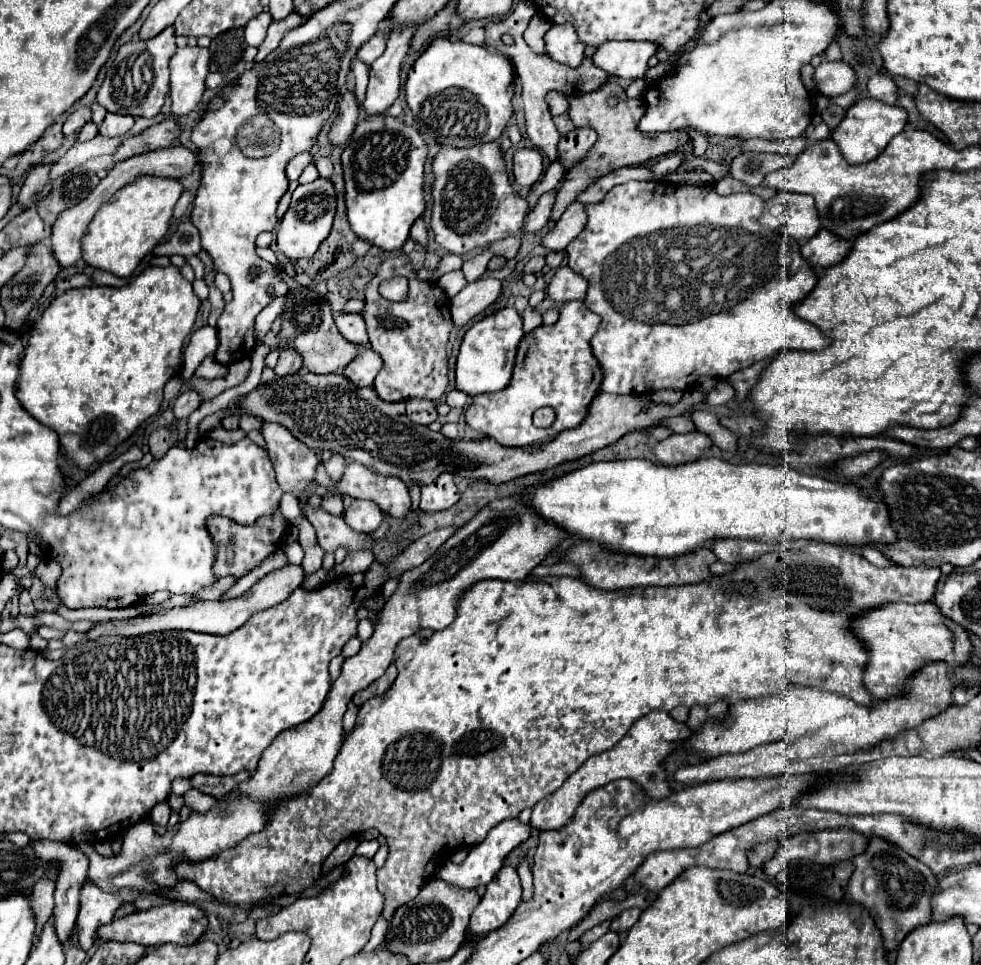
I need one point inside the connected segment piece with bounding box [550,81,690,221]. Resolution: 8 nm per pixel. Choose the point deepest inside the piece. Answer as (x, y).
(608, 111)

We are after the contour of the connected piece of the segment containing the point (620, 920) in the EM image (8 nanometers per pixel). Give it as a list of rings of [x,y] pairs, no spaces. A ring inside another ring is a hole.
[[[626,909],[626,911],[622,911],[618,917],[614,917],[612,919],[612,927],[610,927],[610,931],[616,931],[616,933],[626,933],[636,921],[638,921],[638,917],[640,917],[640,909]]]

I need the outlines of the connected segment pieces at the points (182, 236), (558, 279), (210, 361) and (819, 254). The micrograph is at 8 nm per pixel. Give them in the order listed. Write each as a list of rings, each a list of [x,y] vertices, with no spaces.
[[[186,221],[186,223],[178,225],[178,229],[170,237],[170,241],[154,248],[154,256],[184,255],[184,257],[192,257],[192,255],[198,255],[200,249],[202,249],[200,231],[190,221]]]
[[[570,267],[558,269],[546,287],[546,295],[554,303],[566,303],[574,299],[582,301],[584,293],[586,293],[586,281],[578,277],[578,273],[574,273]]]
[[[208,357],[206,361],[202,361],[202,365],[196,369],[196,377],[198,379],[206,379],[206,381],[212,381],[212,379],[220,379],[220,377],[226,377],[228,373],[228,367],[226,365],[218,365],[214,361],[214,357]]]
[[[820,229],[812,239],[802,245],[800,253],[812,267],[830,267],[842,261],[846,253],[850,251],[852,241],[846,241],[842,237],[834,237],[834,233]]]

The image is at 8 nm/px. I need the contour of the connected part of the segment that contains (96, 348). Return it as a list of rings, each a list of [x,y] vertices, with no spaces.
[[[168,265],[168,267],[148,267],[132,283],[128,283],[124,287],[90,285],[90,287],[80,287],[80,289],[68,289],[62,295],[56,295],[52,299],[52,303],[48,305],[48,309],[44,311],[40,321],[34,323],[34,327],[32,327],[32,333],[30,333],[30,339],[28,339],[28,347],[24,349],[24,357],[22,357],[22,363],[20,363],[20,379],[18,379],[16,397],[20,399],[22,407],[32,417],[36,417],[42,425],[46,425],[46,427],[50,427],[50,429],[54,429],[58,433],[60,443],[66,449],[66,457],[74,459],[74,463],[78,467],[86,469],[94,461],[104,461],[104,457],[108,453],[112,453],[118,443],[128,439],[142,421],[146,421],[148,417],[158,413],[160,403],[162,403],[164,383],[170,377],[180,373],[180,367],[182,367],[182,345],[184,345],[184,339],[190,335],[190,331],[194,327],[198,309],[200,309],[200,299],[192,291],[192,285],[182,277],[180,269],[174,267],[174,265]]]

